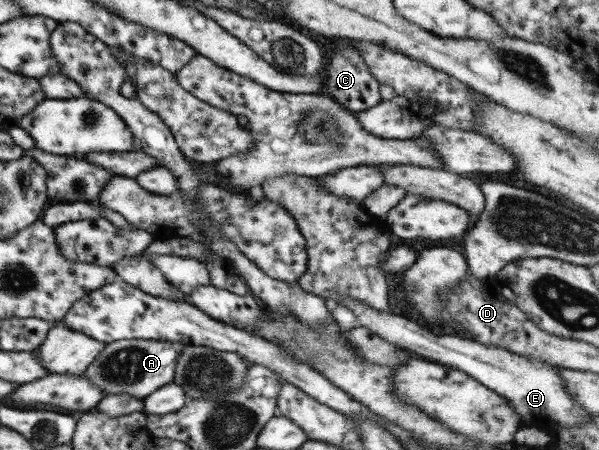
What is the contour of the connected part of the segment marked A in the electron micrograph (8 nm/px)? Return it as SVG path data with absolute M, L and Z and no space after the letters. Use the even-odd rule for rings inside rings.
M124 339L108 343L89 363L84 376L103 395L127 394L145 399L151 392L172 382L177 355L184 345L166 341Z

